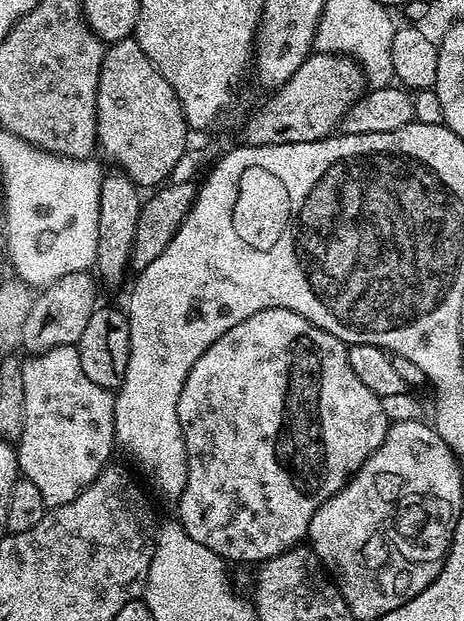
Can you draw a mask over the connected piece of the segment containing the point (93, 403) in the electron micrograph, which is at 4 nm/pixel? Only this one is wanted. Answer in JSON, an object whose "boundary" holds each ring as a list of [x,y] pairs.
{"boundary":[[[76,345],[54,347],[45,353],[29,356],[22,364],[22,392],[26,394],[26,423],[16,445],[16,458],[23,480],[34,483],[42,494],[45,506],[56,509],[70,503],[113,460],[116,445],[114,431],[113,390],[98,387],[82,371]]]}

